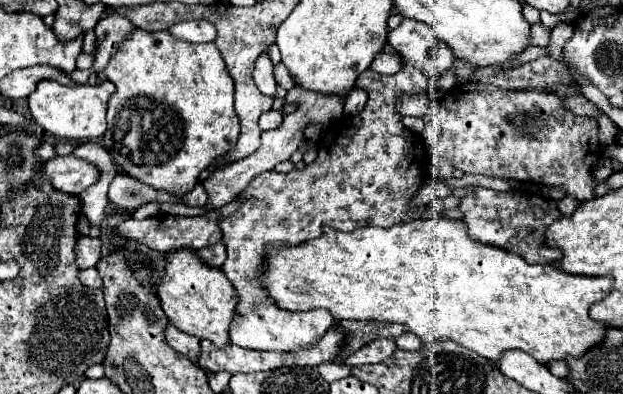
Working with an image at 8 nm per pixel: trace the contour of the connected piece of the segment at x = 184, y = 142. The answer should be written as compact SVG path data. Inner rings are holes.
M133 29L127 35L127 41L119 43L117 53L109 59L107 67L99 73L99 78L111 81L117 87L109 99L107 131L103 135L105 149L127 175L147 183L157 191L167 191L179 197L189 193L195 187L201 171L205 171L219 155L231 151L237 143L239 119L233 109L233 79L227 73L225 61L213 43L193 45L175 39L169 31ZM133 121L155 121L155 129L143 129L141 137L133 141Z

